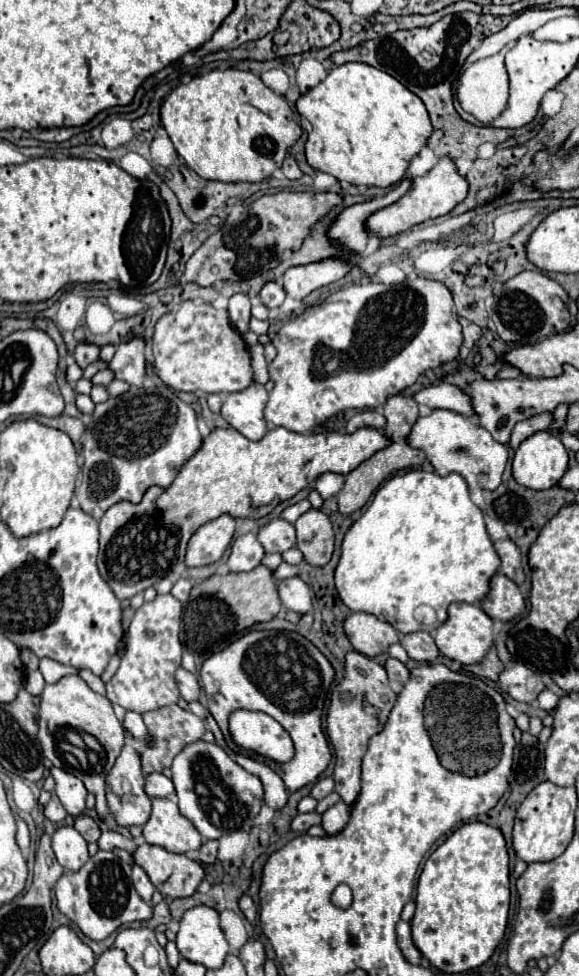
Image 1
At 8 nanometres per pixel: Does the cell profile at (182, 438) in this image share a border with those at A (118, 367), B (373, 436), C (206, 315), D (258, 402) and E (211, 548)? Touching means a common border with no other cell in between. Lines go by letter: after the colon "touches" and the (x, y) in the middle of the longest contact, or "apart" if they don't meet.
A: touches (137, 386)
B: touches (151, 484)
C: touches (166, 385)
D: apart
E: apart

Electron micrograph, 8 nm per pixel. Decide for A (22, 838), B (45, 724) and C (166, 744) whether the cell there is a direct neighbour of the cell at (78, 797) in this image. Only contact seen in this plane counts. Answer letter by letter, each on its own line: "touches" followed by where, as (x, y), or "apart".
A: apart
B: touches (74, 776)
C: apart

